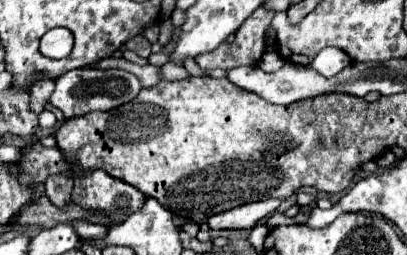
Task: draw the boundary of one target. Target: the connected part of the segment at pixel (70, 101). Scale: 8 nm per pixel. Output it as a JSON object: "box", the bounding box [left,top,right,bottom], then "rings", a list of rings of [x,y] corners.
{"box":[51,69,143,119],"rings":[[[73,69],[65,75],[61,75],[55,81],[55,91],[51,95],[51,103],[63,111],[67,119],[81,117],[91,111],[111,111],[123,103],[129,103],[137,97],[137,93],[143,89],[141,81],[123,69]]]}

